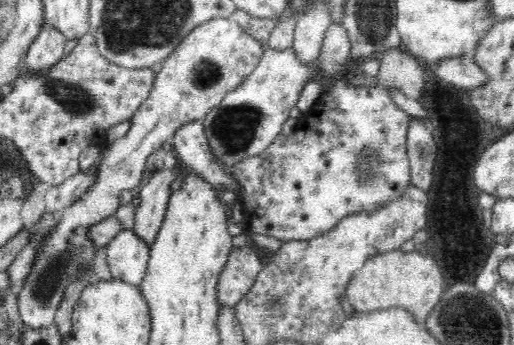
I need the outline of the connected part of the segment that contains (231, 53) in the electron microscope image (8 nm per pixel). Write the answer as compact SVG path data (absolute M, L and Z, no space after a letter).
M216 17L215 19L203 22L192 29L183 39L177 48L169 54L169 57L162 62L160 72L155 74L154 84L150 90L150 96L138 106L130 118L126 134L110 144L106 144L106 151L103 159L97 166L96 182L80 194L78 201L60 214L60 220L54 230L40 243L39 254L36 255L35 264L25 284L16 290L19 315L26 327L31 329L49 328L56 316L68 288L79 280L81 275L87 276L87 271L92 269L92 259L98 251L97 244L92 243L91 233L95 226L101 224L106 218L114 217L116 210L120 207L120 191L132 190L140 184L142 174L147 168L147 158L162 147L166 141L170 141L174 133L182 126L192 124L194 121L203 120L206 113L213 106L219 105L222 99L231 90L234 90L249 74L258 66L263 50L262 42L258 41L251 34L246 34L242 26L238 26L232 17Z

